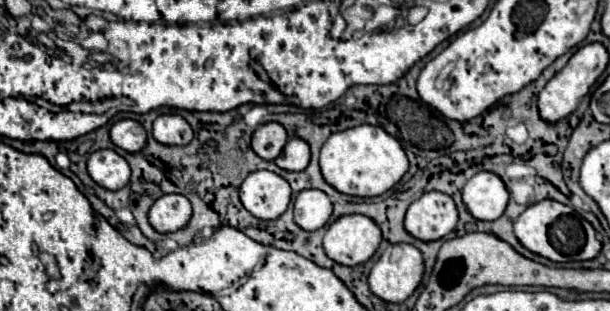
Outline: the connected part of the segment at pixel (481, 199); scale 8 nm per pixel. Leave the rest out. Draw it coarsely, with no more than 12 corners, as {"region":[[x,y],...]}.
{"region":[[494,172],[474,174],[462,198],[476,220],[496,220],[508,190]]}

